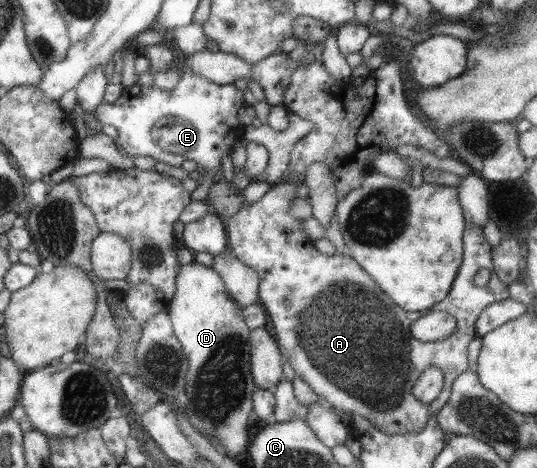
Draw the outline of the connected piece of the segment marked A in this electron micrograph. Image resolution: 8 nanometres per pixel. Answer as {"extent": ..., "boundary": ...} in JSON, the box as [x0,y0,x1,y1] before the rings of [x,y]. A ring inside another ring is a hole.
{"extent":[222,179,508,436],"boundary":[[[281,179],[270,185],[256,202],[243,201],[233,216],[222,217],[228,240],[227,250],[258,274],[258,302],[268,316],[267,326],[277,341],[279,352],[283,359],[287,359],[294,374],[308,384],[318,397],[323,398],[330,406],[342,410],[344,414],[359,414],[383,434],[403,436],[419,433],[427,420],[435,416],[447,402],[451,385],[457,376],[467,370],[467,344],[477,335],[474,322],[478,314],[491,302],[508,297],[506,284],[496,277],[492,267],[491,247],[483,237],[482,227],[466,223],[462,234],[462,261],[458,273],[445,298],[429,309],[442,310],[453,316],[456,320],[455,328],[446,337],[420,344],[411,336],[410,326],[411,322],[425,312],[409,312],[393,304],[393,300],[389,300],[389,296],[377,286],[373,278],[348,254],[329,257],[317,252],[314,241],[303,231],[303,220],[293,218],[289,211],[289,204],[298,194],[303,193],[300,187],[302,185],[295,180]],[[481,267],[487,267],[492,272],[483,288],[471,284],[471,277]],[[399,340],[407,340],[407,352],[399,348]],[[431,366],[440,369],[444,381],[441,394],[437,395],[432,406],[428,406],[415,399],[410,390],[415,380],[421,376],[421,372]]]}

